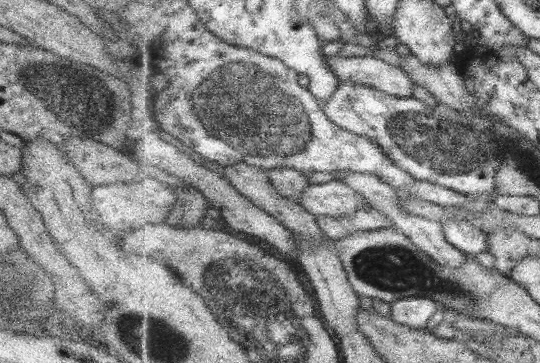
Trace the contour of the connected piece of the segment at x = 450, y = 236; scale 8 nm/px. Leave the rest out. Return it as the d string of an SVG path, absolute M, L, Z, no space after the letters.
M454 218L453 222L452 219L449 222L444 222L443 232L450 244L468 255L489 252L490 242L488 242L486 233L467 220Z

